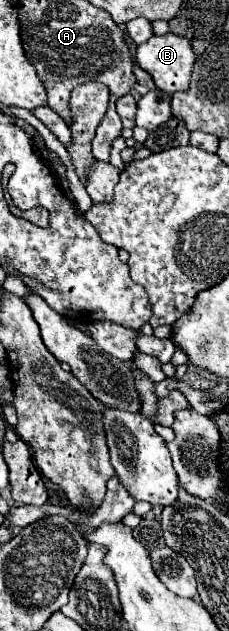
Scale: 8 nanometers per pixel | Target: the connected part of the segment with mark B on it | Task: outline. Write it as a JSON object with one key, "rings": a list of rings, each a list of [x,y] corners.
{"rings":[[[166,33],[152,35],[146,43],[138,45],[136,61],[144,71],[152,75],[160,91],[172,95],[176,91],[188,91],[196,55],[188,39]]]}

